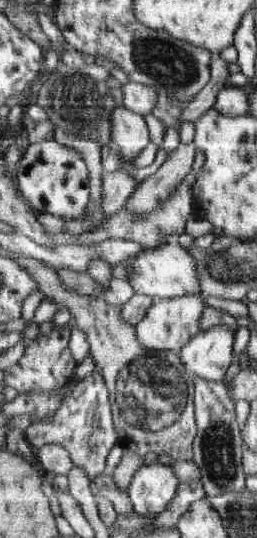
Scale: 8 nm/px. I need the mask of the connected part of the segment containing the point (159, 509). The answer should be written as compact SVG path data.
M159 462L143 465L137 470L130 486L135 512L147 517L166 512L171 501L178 496L179 485L180 478L171 465Z

